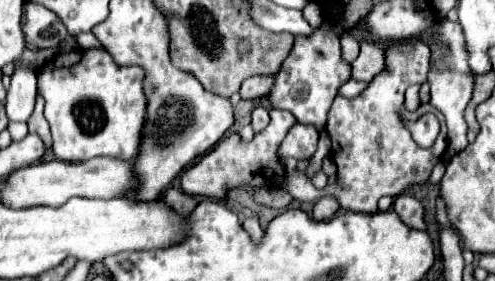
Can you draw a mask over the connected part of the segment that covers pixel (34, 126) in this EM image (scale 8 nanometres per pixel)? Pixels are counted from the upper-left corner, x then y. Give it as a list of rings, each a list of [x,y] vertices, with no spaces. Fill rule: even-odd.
[[[38,94],[34,114],[32,114],[30,120],[28,120],[28,128],[30,128],[30,132],[36,132],[38,136],[42,136],[42,140],[44,140],[46,146],[52,146],[52,140],[50,140],[50,126],[48,126],[48,120],[44,118],[42,112],[44,112],[44,98]]]

